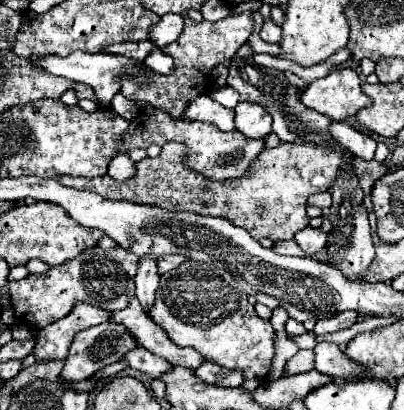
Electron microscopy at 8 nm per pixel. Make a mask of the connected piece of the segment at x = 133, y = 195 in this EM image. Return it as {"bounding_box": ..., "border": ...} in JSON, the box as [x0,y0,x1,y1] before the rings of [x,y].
{"bounding_box":[57,142,341,242],"border":[[[283,142],[277,148],[263,150],[249,166],[247,174],[237,180],[209,180],[189,168],[185,168],[185,146],[165,144],[157,158],[143,158],[135,164],[135,176],[117,182],[109,174],[99,178],[57,176],[57,180],[69,188],[91,190],[107,200],[133,200],[137,204],[155,204],[165,210],[197,212],[209,216],[221,216],[229,222],[245,228],[255,240],[269,238],[273,242],[293,240],[297,230],[309,224],[305,214],[307,198],[317,192],[331,192],[333,180],[341,170],[341,152],[333,148],[317,148],[317,144],[289,144]]]}

